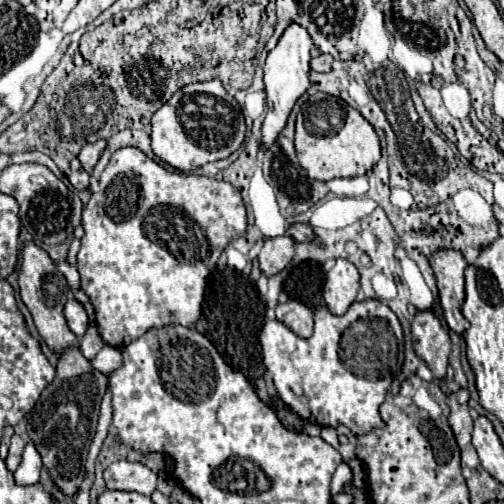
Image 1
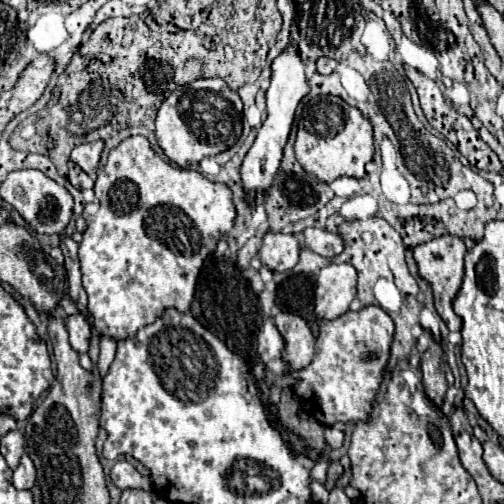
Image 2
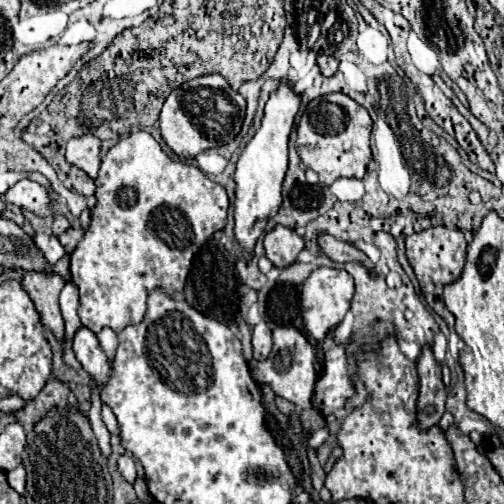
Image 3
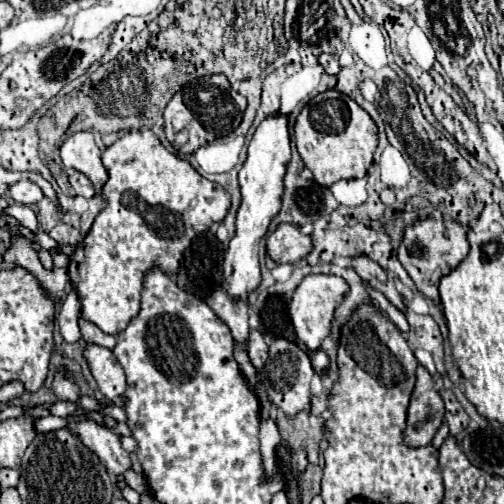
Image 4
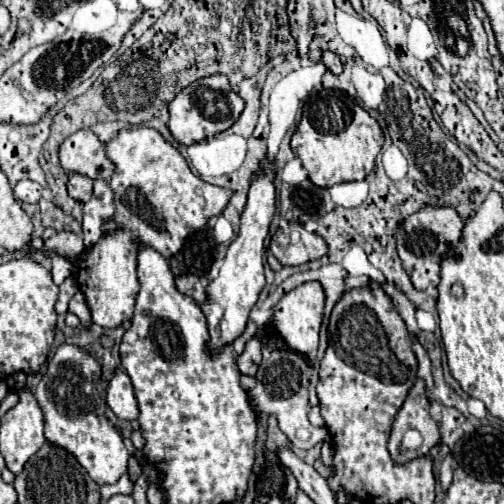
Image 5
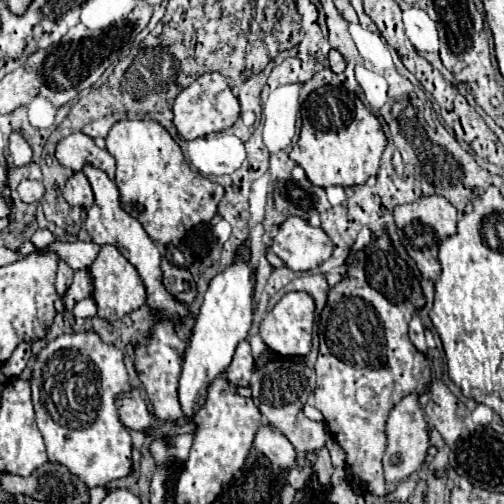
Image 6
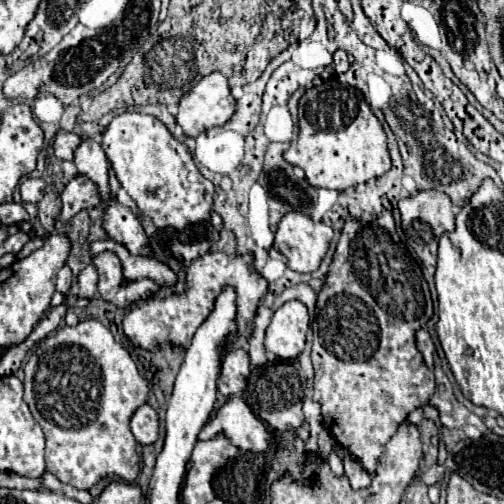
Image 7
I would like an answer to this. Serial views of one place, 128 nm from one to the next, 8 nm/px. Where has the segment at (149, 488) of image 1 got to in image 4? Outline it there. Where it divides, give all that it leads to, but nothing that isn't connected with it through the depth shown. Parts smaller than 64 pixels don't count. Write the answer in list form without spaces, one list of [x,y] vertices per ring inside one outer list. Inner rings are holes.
[[[92,420],[70,424],[70,428],[80,436],[84,446],[96,452],[96,456],[106,464],[110,474],[116,476],[116,474],[124,474],[126,470],[130,470],[132,466],[130,454],[120,446],[120,438],[112,434],[108,428]]]

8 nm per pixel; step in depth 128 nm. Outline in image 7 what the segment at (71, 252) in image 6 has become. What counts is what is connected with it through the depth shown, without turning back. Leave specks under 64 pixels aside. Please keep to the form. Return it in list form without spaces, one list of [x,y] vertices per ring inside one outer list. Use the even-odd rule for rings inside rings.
[[[98,240],[90,242],[90,254],[98,256],[100,252],[114,252],[122,260],[124,266],[124,276],[126,280],[140,280],[140,278],[150,278],[162,288],[172,288],[178,282],[176,272],[172,272],[164,262],[156,258],[144,258],[144,256],[132,256],[122,244],[114,240]]]

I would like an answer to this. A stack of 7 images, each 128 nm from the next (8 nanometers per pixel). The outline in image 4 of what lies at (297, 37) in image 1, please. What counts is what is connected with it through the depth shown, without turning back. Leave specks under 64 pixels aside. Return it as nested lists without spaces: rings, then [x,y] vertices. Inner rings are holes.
[[[280,112],[266,116],[256,128],[250,144],[248,158],[238,172],[242,204],[236,214],[236,234],[230,240],[230,248],[224,256],[224,280],[226,292],[234,298],[242,294],[250,294],[260,284],[260,264],[258,264],[258,246],[266,236],[272,216],[280,212],[282,190],[284,190],[284,174],[290,162],[290,138],[288,138],[288,116],[280,116]]]

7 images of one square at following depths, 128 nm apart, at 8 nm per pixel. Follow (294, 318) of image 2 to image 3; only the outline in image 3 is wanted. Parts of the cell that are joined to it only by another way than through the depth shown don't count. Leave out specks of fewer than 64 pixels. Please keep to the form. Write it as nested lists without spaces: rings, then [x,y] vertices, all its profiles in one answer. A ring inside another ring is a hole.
[[[274,326],[272,330],[274,336],[274,348],[270,352],[270,356],[266,360],[252,360],[252,374],[258,382],[272,386],[272,390],[290,400],[296,408],[306,410],[312,406],[312,392],[314,392],[314,382],[316,382],[316,370],[314,370],[314,362],[316,362],[316,354],[312,344],[306,340],[306,336],[296,330],[294,326]]]

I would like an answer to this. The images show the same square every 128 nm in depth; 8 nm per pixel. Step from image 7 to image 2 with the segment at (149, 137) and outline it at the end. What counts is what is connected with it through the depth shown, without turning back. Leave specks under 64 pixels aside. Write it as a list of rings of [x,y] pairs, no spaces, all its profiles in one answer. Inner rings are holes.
[[[130,136],[126,140],[122,140],[108,156],[108,162],[104,166],[104,170],[98,174],[96,178],[96,200],[88,202],[84,206],[84,220],[86,220],[86,232],[84,232],[84,240],[80,244],[78,256],[80,256],[80,264],[82,264],[82,284],[88,292],[88,310],[94,316],[94,324],[98,328],[98,332],[102,336],[108,336],[112,340],[124,340],[124,338],[132,338],[142,326],[152,324],[152,320],[156,320],[156,316],[160,316],[166,308],[176,308],[178,312],[186,312],[190,310],[190,304],[194,300],[194,292],[196,292],[196,282],[202,270],[204,260],[216,250],[216,244],[222,236],[226,236],[226,232],[234,226],[236,220],[236,206],[232,202],[232,190],[226,184],[218,184],[218,182],[210,182],[206,180],[200,172],[196,170],[184,170],[178,168],[174,164],[164,162],[148,144],[148,140],[144,136]]]

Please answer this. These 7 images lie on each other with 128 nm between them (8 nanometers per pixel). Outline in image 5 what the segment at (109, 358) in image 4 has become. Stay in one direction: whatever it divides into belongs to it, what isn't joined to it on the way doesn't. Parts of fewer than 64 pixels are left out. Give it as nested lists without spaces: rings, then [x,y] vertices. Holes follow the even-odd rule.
[[[114,370],[112,378],[108,380],[106,400],[112,412],[122,420],[136,420],[138,418],[138,402],[132,390],[130,376],[124,370]]]

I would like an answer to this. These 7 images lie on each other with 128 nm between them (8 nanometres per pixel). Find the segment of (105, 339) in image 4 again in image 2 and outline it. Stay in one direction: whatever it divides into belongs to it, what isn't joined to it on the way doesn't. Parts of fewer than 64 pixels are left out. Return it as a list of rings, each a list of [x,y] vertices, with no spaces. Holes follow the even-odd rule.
[[[100,338],[100,360],[98,360],[98,370],[100,370],[100,376],[106,376],[112,360],[114,360],[114,354],[116,354],[116,342],[112,338]]]

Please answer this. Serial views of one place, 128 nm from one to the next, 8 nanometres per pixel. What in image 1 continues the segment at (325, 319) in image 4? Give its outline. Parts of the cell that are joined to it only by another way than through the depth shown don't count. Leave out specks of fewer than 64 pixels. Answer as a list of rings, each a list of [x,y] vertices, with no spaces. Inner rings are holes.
[[[338,258],[334,268],[326,276],[324,284],[324,304],[328,304],[332,314],[344,314],[348,306],[356,300],[360,288],[360,274],[356,266],[344,258]]]

